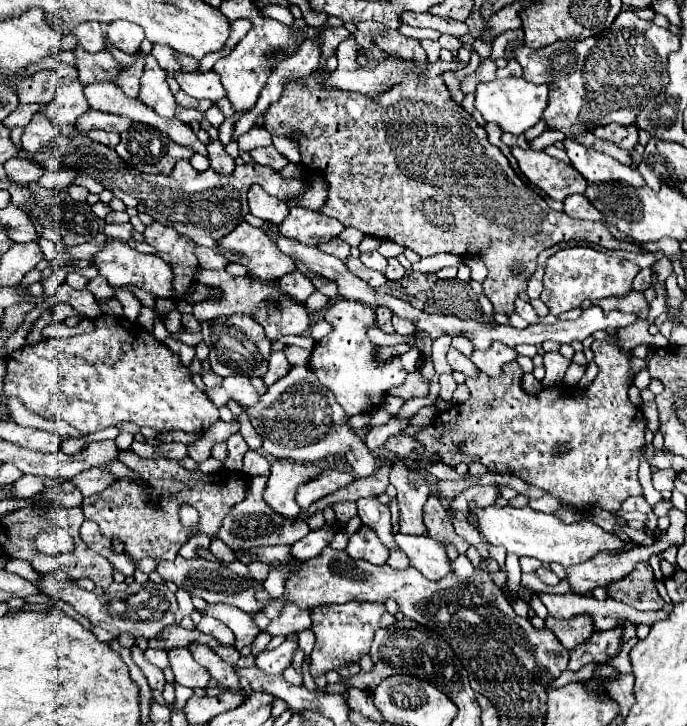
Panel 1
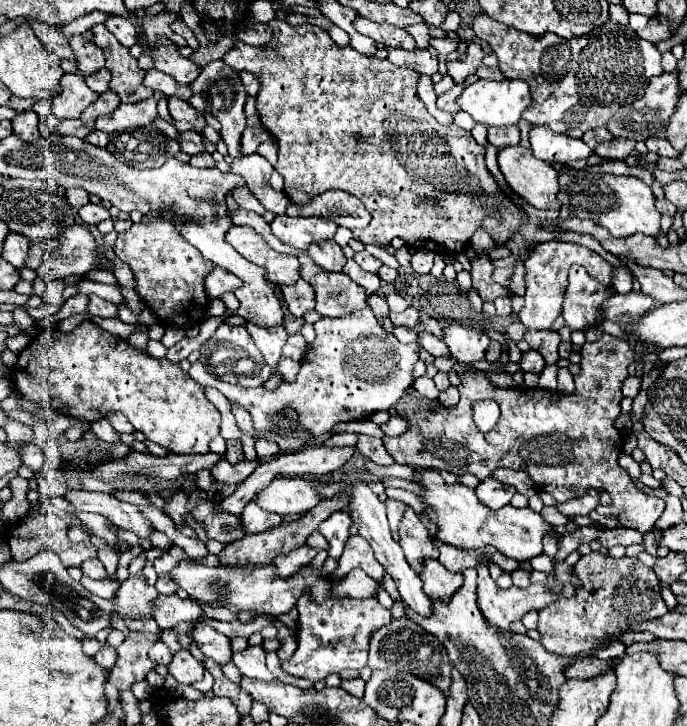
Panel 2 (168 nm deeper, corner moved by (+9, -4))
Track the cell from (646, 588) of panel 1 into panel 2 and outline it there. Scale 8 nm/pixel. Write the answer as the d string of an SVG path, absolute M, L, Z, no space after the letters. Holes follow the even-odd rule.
M591 552L581 556L573 570L581 582L575 588L575 596L553 602L539 612L537 630L541 632L541 644L553 654L575 656L599 644L609 644L631 626L661 618L669 612L661 598L659 578L639 560L629 564L629 556L611 558L601 552Z

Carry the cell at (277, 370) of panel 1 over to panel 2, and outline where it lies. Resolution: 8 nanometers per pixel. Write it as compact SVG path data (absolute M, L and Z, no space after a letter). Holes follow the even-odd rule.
M281 358L281 360L279 360L279 366L277 366L277 372L281 372L283 380L293 382L293 380L297 378L299 366L301 366L301 364L295 362L295 360L291 360L291 358Z

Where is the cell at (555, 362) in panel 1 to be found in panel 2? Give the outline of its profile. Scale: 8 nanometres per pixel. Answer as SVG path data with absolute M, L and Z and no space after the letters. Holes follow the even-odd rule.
M527 350L527 352L521 354L521 362L519 362L519 366L521 366L523 372L537 372L537 374L539 374L539 372L543 370L545 362L543 362L543 358L541 358L539 352L535 352L535 350Z

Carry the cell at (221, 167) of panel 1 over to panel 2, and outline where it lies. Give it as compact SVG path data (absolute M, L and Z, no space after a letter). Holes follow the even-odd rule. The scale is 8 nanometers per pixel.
M187 130L187 132L179 132L179 146L185 154L201 154L203 152L203 138L193 132L193 130Z

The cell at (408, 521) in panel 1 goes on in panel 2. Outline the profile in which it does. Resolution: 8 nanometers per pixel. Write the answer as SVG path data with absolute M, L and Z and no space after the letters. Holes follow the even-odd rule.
M411 508L405 510L405 516L399 526L399 536L401 536L399 544L405 552L405 558L415 568L417 574L423 572L423 560L439 558L439 550L435 550L435 544L427 528L423 526L423 522L417 518L417 514Z

